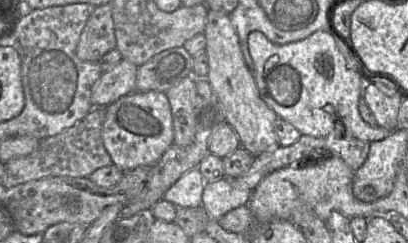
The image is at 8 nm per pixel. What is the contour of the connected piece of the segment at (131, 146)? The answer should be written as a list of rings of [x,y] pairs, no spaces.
[[[134,91],[104,107],[102,140],[112,164],[123,172],[155,165],[174,142],[171,107],[164,92]]]

